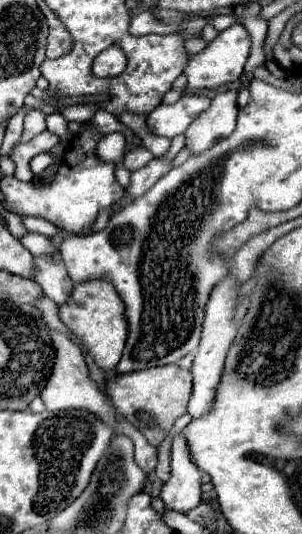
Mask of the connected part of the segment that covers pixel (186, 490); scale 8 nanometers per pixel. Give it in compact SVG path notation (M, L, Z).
M181 434L173 438L171 478L161 488L165 508L187 514L201 502L201 470L189 460L189 450Z

